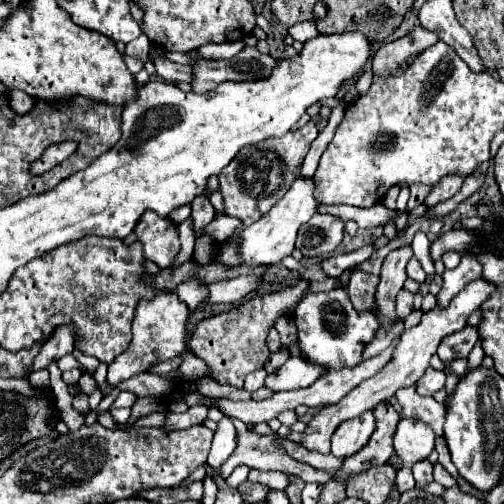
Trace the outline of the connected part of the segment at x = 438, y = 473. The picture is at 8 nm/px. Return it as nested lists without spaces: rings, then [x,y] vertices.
[[[435,462],[435,466],[433,466],[433,480],[439,482],[441,486],[457,486],[457,482],[445,472],[445,468],[439,462]]]

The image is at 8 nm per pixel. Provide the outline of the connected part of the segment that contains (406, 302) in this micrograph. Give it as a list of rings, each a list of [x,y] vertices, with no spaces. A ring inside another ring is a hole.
[[[401,290],[397,294],[397,318],[403,320],[413,310],[413,294],[409,290]]]

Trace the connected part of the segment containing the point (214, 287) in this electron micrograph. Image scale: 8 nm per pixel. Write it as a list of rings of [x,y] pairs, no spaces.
[[[237,276],[231,280],[221,280],[209,284],[209,298],[207,302],[213,304],[235,304],[251,294],[261,282],[261,276]]]

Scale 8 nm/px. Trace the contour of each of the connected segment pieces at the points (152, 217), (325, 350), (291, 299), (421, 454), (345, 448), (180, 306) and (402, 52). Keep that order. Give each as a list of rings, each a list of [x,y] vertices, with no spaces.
[[[145,212],[135,228],[139,242],[145,246],[145,258],[159,264],[159,268],[169,268],[181,248],[177,228],[157,216],[155,212]]]
[[[345,288],[329,290],[329,292],[319,292],[319,294],[309,294],[305,296],[297,310],[295,310],[295,324],[299,330],[299,348],[301,352],[325,366],[325,368],[353,368],[357,366],[363,358],[363,346],[369,342],[379,328],[379,320],[373,310],[369,312],[357,312],[349,304],[349,296],[345,296]]]
[[[299,280],[295,286],[287,286],[281,292],[255,296],[225,314],[199,322],[193,336],[189,338],[191,352],[201,360],[205,360],[213,380],[241,388],[245,376],[255,370],[261,370],[265,366],[265,360],[269,358],[269,348],[265,344],[269,328],[275,326],[277,318],[281,318],[285,310],[289,310],[293,304],[297,304],[303,298],[307,284],[309,284],[307,280]]]
[[[403,418],[395,432],[395,452],[401,456],[405,466],[411,466],[417,460],[425,460],[435,448],[433,428],[415,418]]]
[[[369,410],[353,420],[347,420],[335,430],[331,438],[331,452],[339,458],[353,456],[369,442],[373,432],[375,432],[375,418],[373,412]]]
[[[159,292],[159,296],[153,302],[141,302],[137,306],[137,314],[133,320],[133,340],[129,344],[129,348],[117,356],[117,360],[113,364],[109,364],[107,370],[107,384],[109,386],[117,386],[119,382],[141,374],[141,372],[149,372],[151,366],[171,360],[179,354],[183,354],[187,350],[187,318],[189,318],[189,310],[183,302],[179,302],[177,294],[165,294]]]
[[[413,26],[413,30],[409,30],[403,38],[397,38],[393,42],[385,42],[377,50],[377,54],[373,58],[373,72],[389,78],[391,70],[397,70],[403,62],[421,54],[423,50],[427,50],[435,42],[437,42],[435,32],[431,32],[423,26]]]

